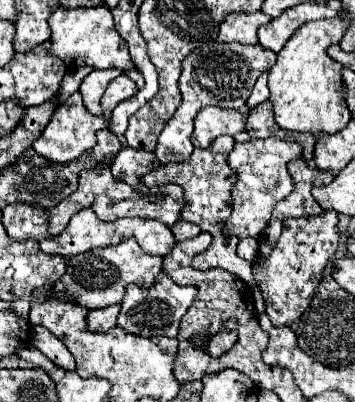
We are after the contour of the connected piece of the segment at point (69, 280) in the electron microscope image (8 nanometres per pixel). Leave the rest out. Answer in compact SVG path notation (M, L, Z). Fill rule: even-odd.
M125 238L117 246L95 248L91 252L83 252L83 256L69 256L67 272L65 272L61 284L57 284L51 290L51 294L69 292L69 296L77 304L85 306L87 310L121 304L127 284L137 284L139 288L149 288L155 282L161 268L163 268L161 256L151 256L137 244L135 238Z

